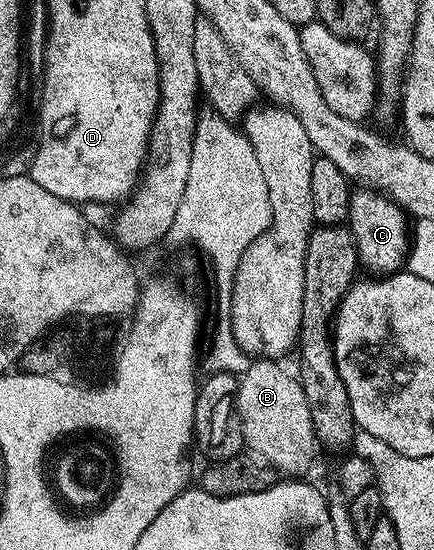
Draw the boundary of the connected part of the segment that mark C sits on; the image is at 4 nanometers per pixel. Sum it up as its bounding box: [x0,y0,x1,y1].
[347,189,411,276]

